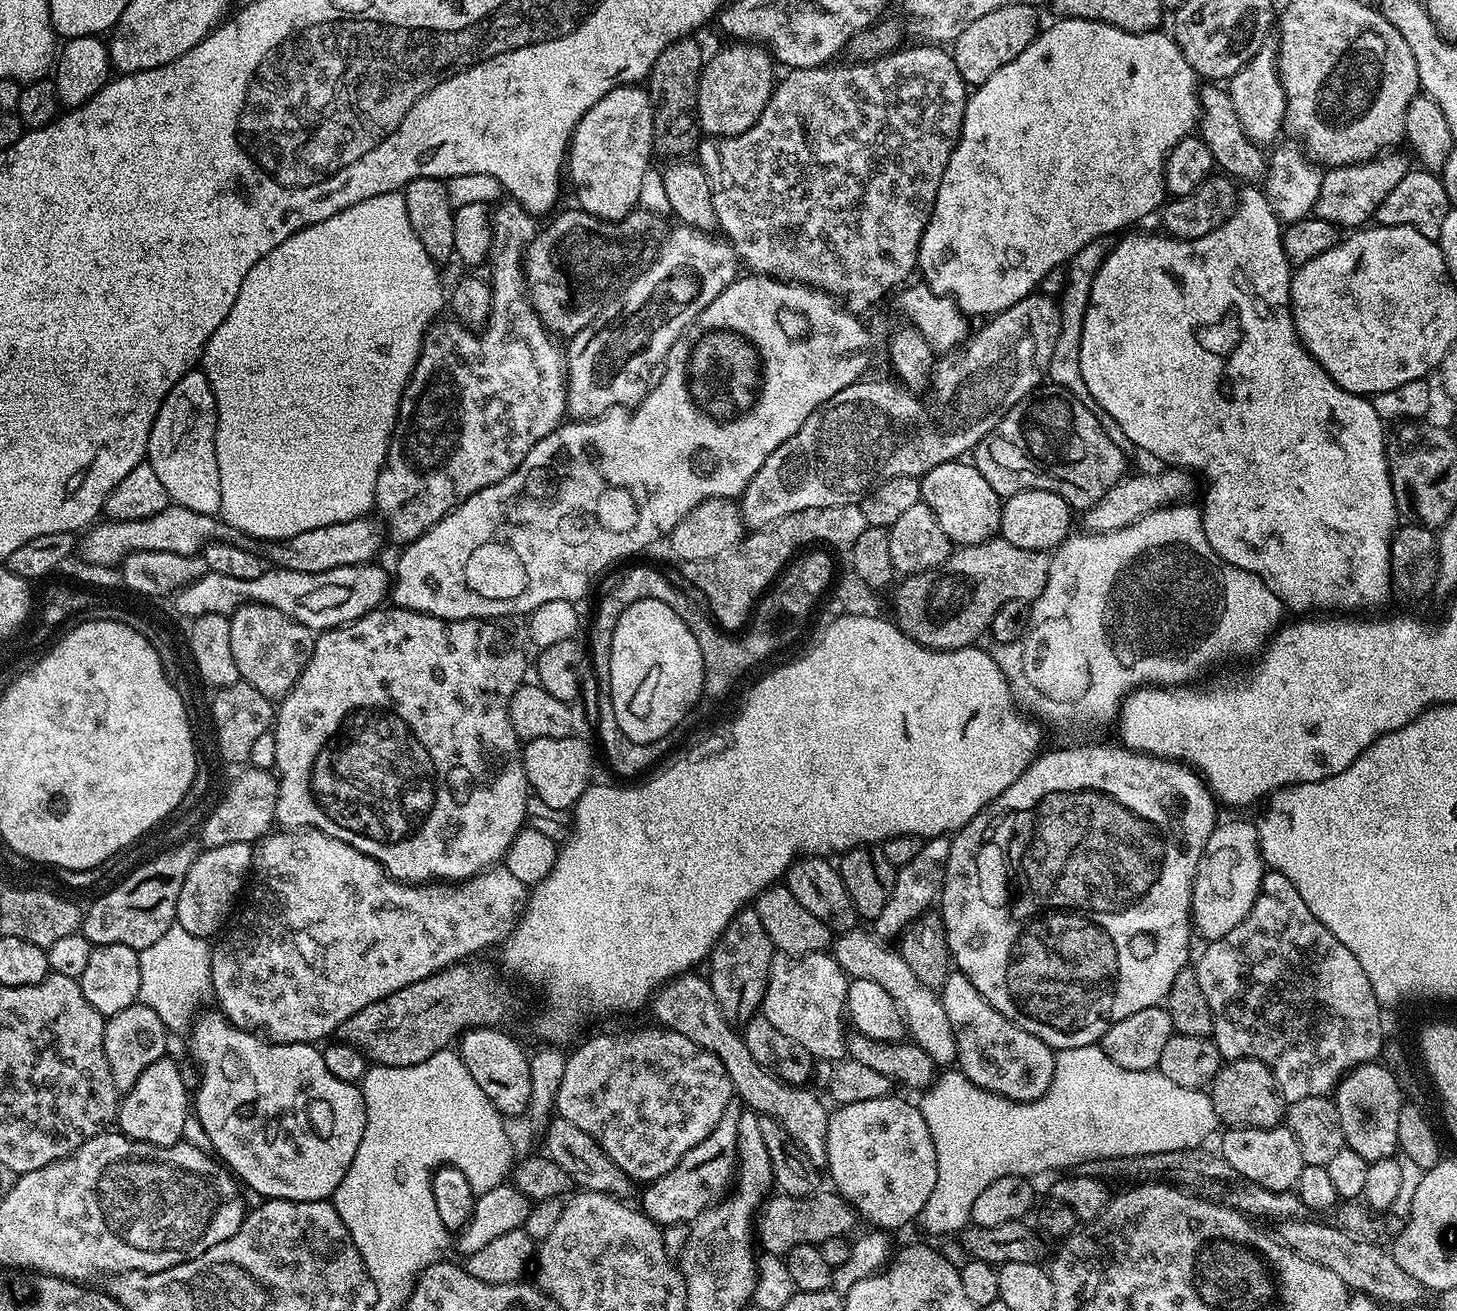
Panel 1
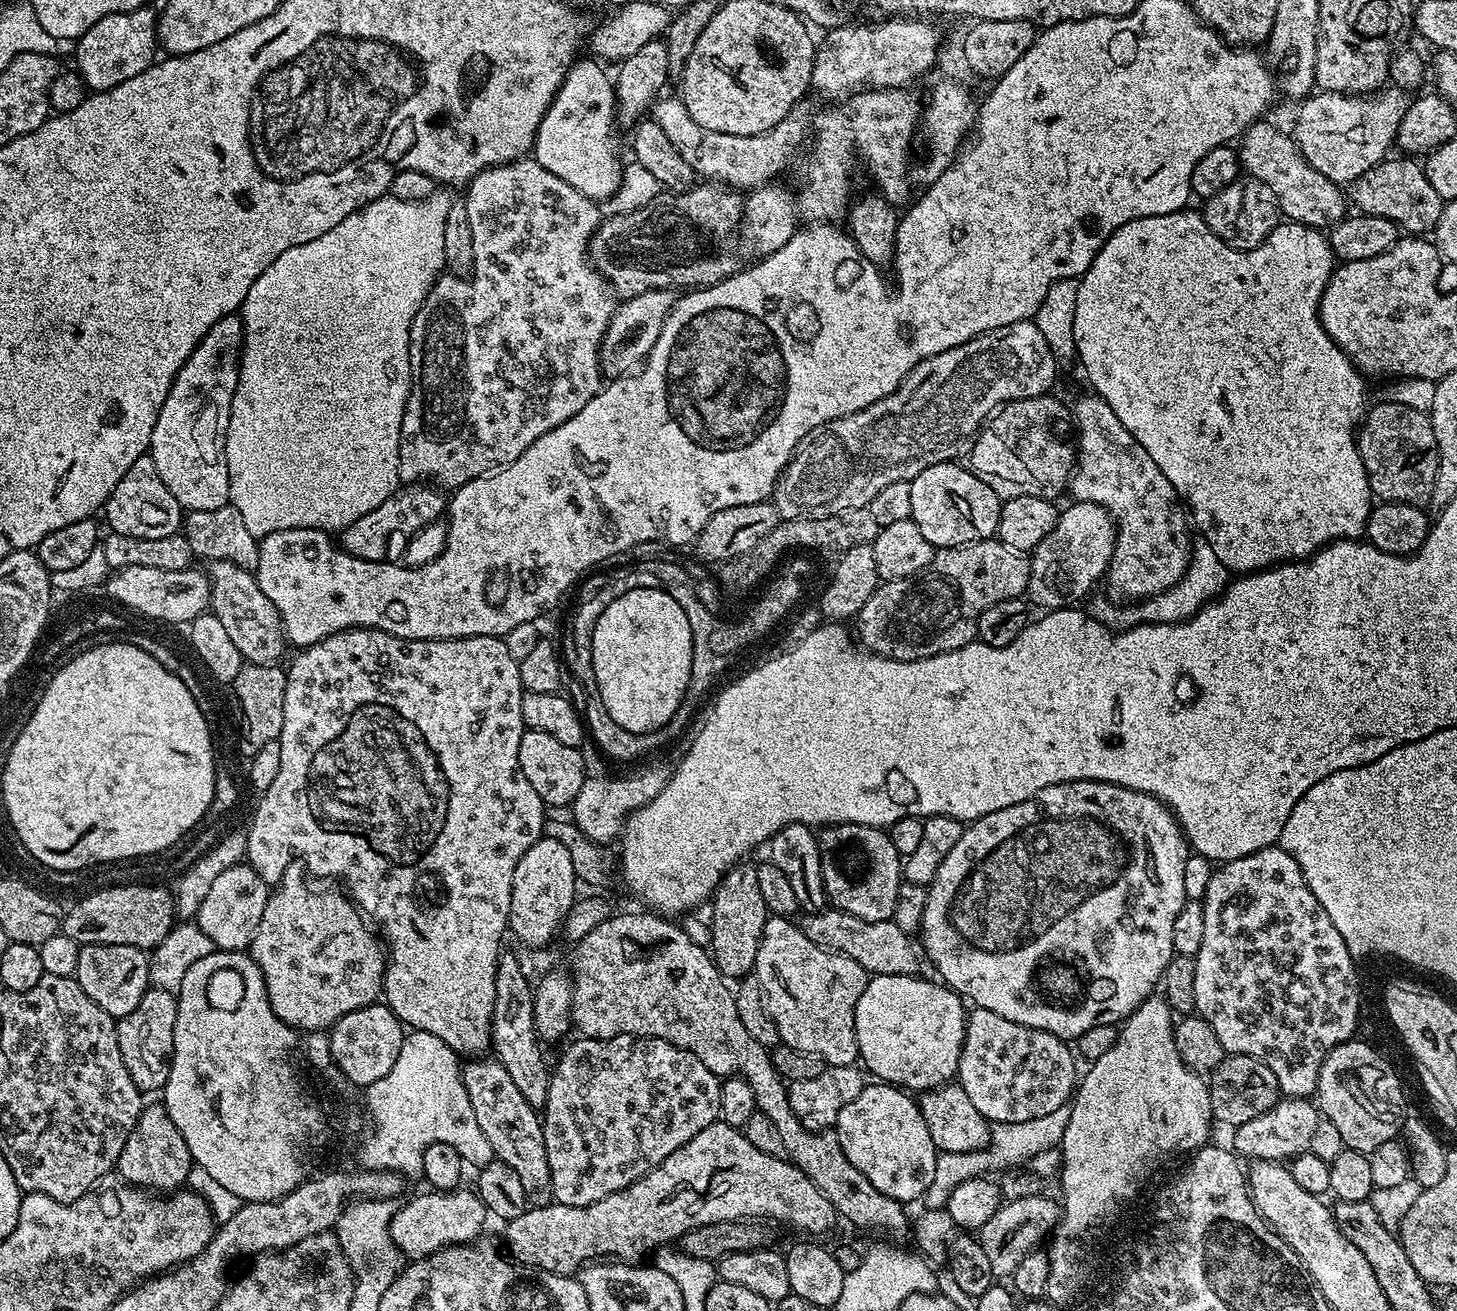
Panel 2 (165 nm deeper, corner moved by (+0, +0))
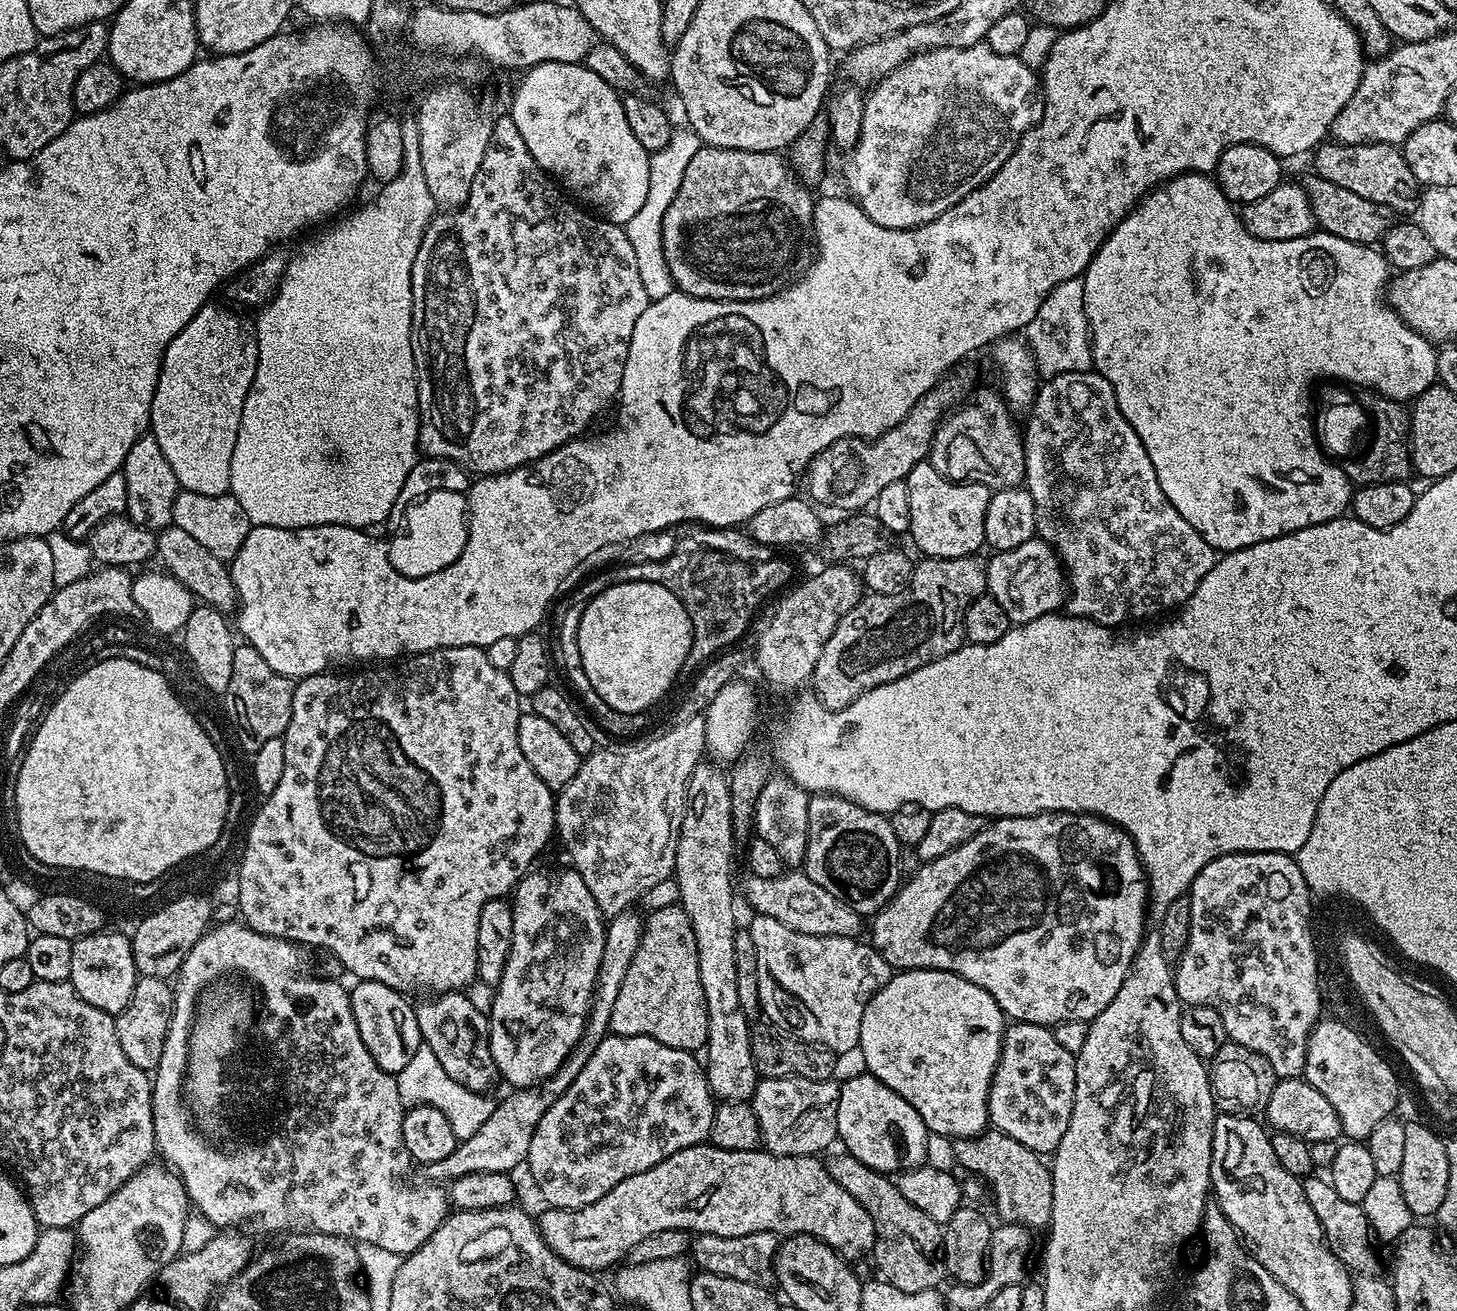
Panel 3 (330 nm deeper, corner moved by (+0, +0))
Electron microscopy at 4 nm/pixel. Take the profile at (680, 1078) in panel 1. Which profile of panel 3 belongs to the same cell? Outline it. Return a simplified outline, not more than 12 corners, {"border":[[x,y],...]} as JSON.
{"border":[[606,1035],[546,1110],[526,1169],[590,1206],[705,1143],[705,1065]]}

